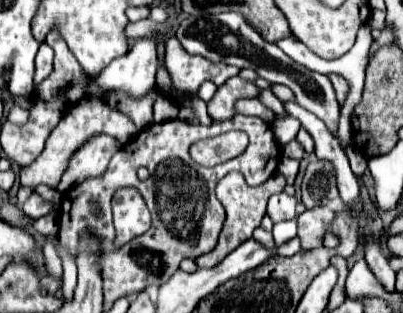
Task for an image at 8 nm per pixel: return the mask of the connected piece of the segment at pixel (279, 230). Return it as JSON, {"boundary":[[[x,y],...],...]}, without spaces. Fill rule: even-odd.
{"boundary":[[[289,220],[289,222],[279,222],[273,226],[273,240],[277,246],[289,242],[291,238],[297,236],[297,222]]]}

